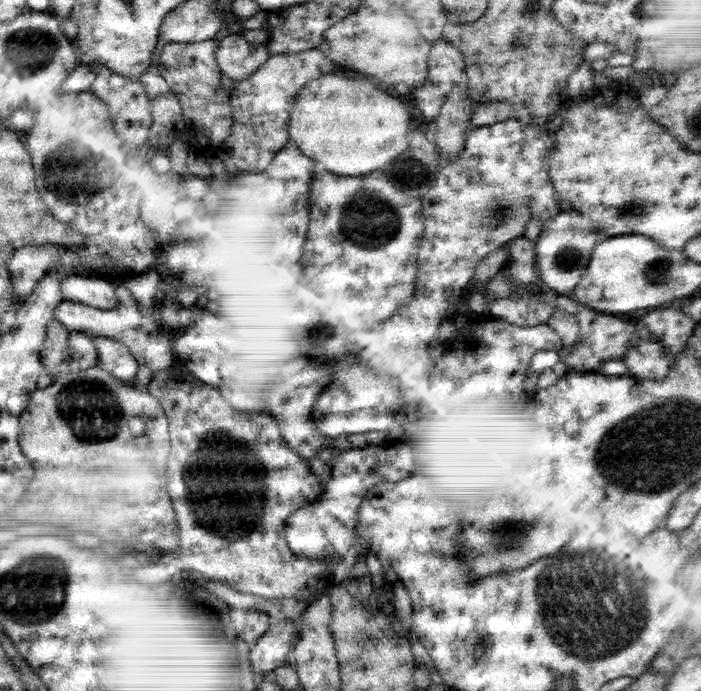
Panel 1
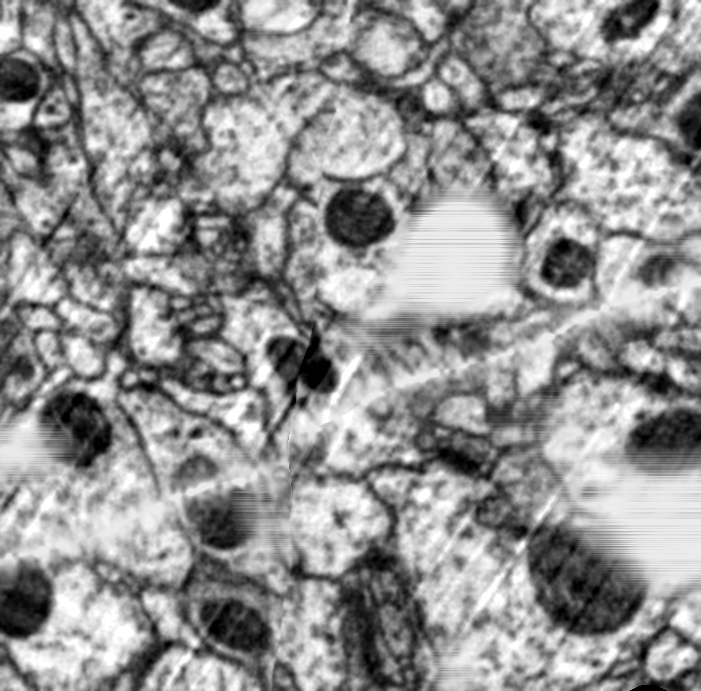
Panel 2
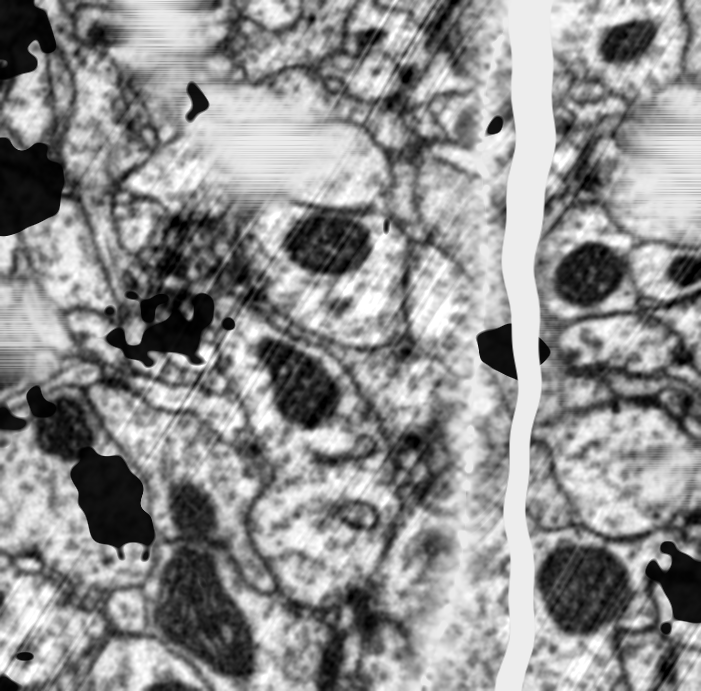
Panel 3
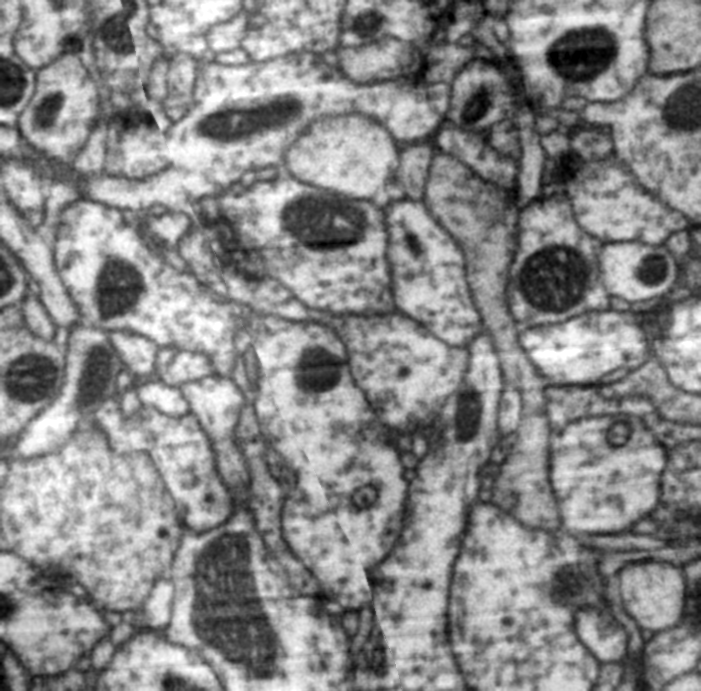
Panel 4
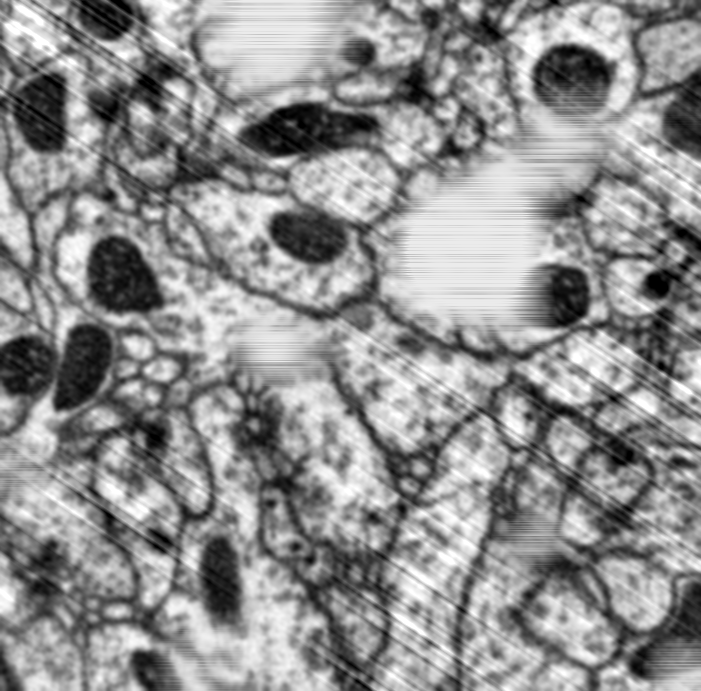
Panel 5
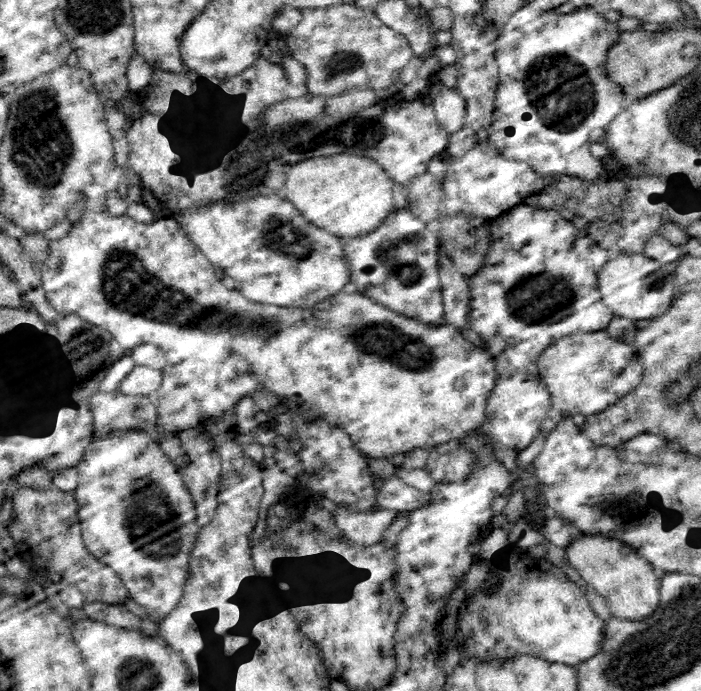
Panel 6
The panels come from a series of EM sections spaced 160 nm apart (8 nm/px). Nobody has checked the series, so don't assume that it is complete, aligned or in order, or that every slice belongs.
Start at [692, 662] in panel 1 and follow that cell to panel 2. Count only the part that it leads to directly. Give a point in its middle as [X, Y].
[668, 657]

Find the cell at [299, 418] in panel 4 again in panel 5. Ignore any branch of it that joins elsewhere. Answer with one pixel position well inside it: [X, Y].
[344, 495]

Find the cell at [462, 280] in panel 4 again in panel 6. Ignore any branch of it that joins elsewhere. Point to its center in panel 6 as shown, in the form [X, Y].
[398, 265]

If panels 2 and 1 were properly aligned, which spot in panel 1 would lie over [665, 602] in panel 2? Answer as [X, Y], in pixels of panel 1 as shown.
[665, 625]

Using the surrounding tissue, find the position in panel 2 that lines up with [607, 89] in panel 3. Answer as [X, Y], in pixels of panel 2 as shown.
[581, 88]

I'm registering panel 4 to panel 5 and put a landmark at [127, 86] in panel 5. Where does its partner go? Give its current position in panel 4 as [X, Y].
[133, 100]

